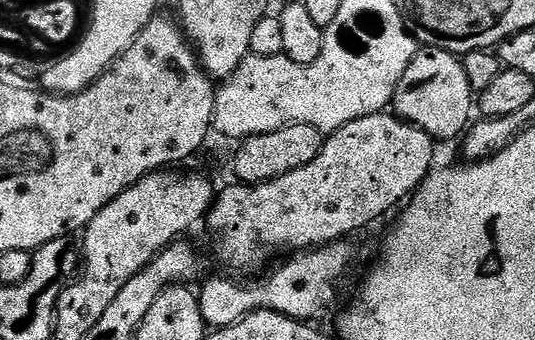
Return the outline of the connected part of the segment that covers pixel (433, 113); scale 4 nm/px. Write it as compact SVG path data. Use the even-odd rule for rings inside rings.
M426 46L418 49L407 72L403 72L403 80L399 80L395 88L391 110L401 121L418 126L434 140L460 139L475 114L475 91L467 80L462 59L439 48Z

